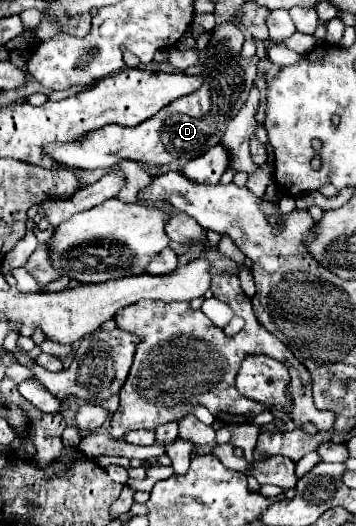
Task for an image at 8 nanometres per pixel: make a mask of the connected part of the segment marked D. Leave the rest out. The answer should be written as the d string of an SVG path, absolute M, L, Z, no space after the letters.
M226 21L218 27L212 29L210 33L210 41L208 47L202 51L202 73L200 77L204 77L204 85L196 91L190 93L188 97L180 97L176 101L172 101L172 105L166 105L164 109L160 109L160 113L156 113L156 117L150 117L148 121L136 125L136 127L120 127L120 125L106 125L104 129L98 129L94 133L90 133L84 141L78 143L62 143L62 145L48 145L46 151L60 163L64 165L76 165L82 169L96 169L96 167L110 167L116 165L124 159L136 161L140 165L148 165L148 167L166 167L166 165L184 165L190 159L196 159L200 155L204 155L208 149L212 149L212 145L218 145L220 137L224 135L224 129L228 125L228 121L232 117L236 117L236 113L240 111L240 107L244 105L244 101L248 99L248 93L254 87L254 79L256 79L256 63L260 61L258 57L242 57L242 45L244 45L244 33L240 29L240 25L236 25L234 21Z

